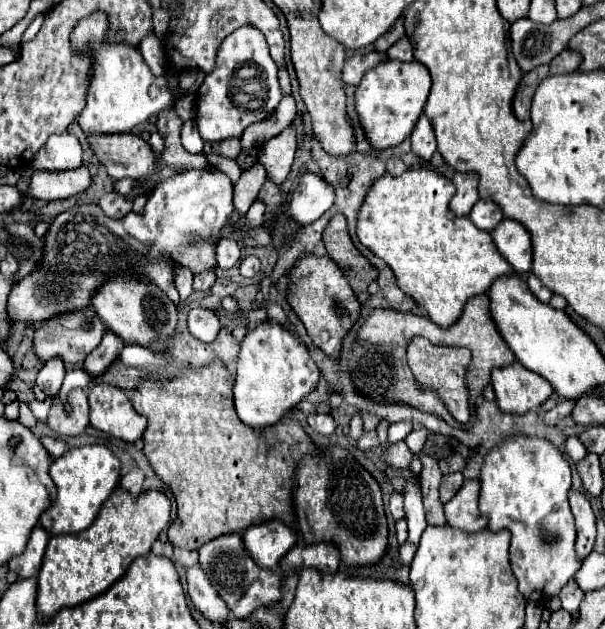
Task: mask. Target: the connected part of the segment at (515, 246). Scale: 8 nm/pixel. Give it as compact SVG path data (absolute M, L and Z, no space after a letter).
M504 219L492 231L492 239L500 255L504 255L516 273L528 273L532 269L532 241L528 229L522 223Z

